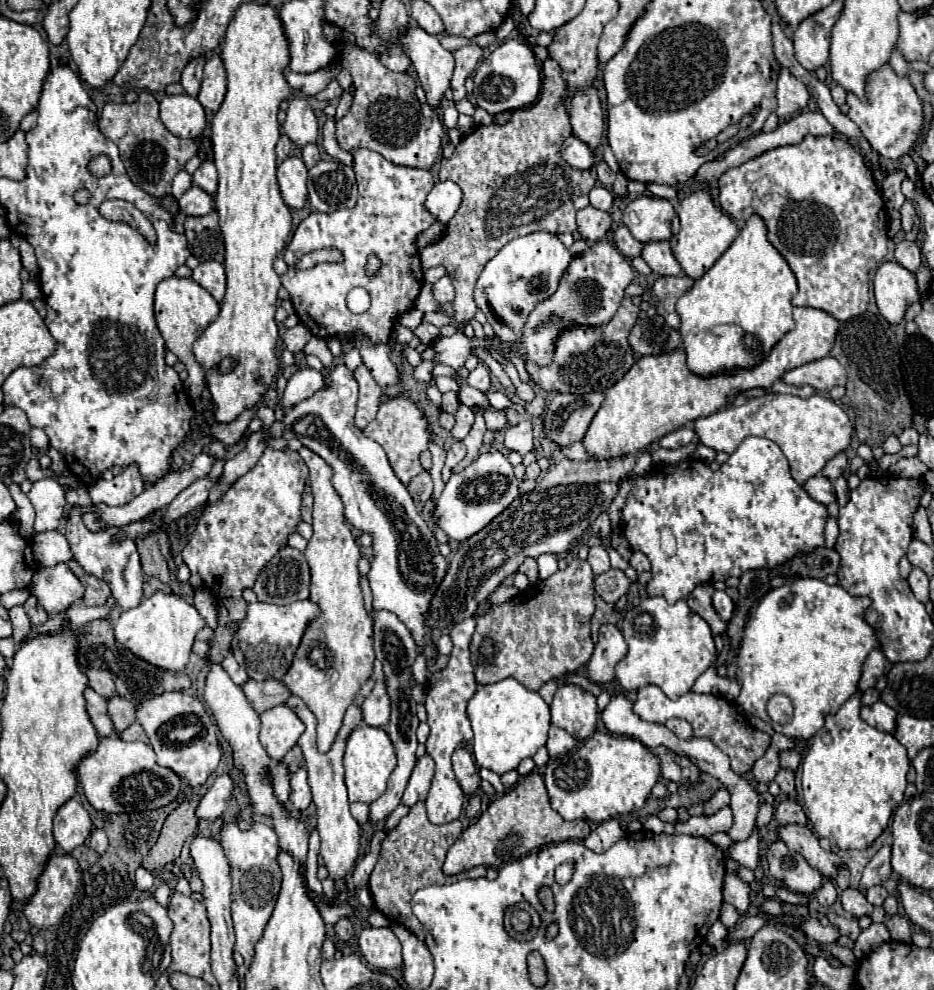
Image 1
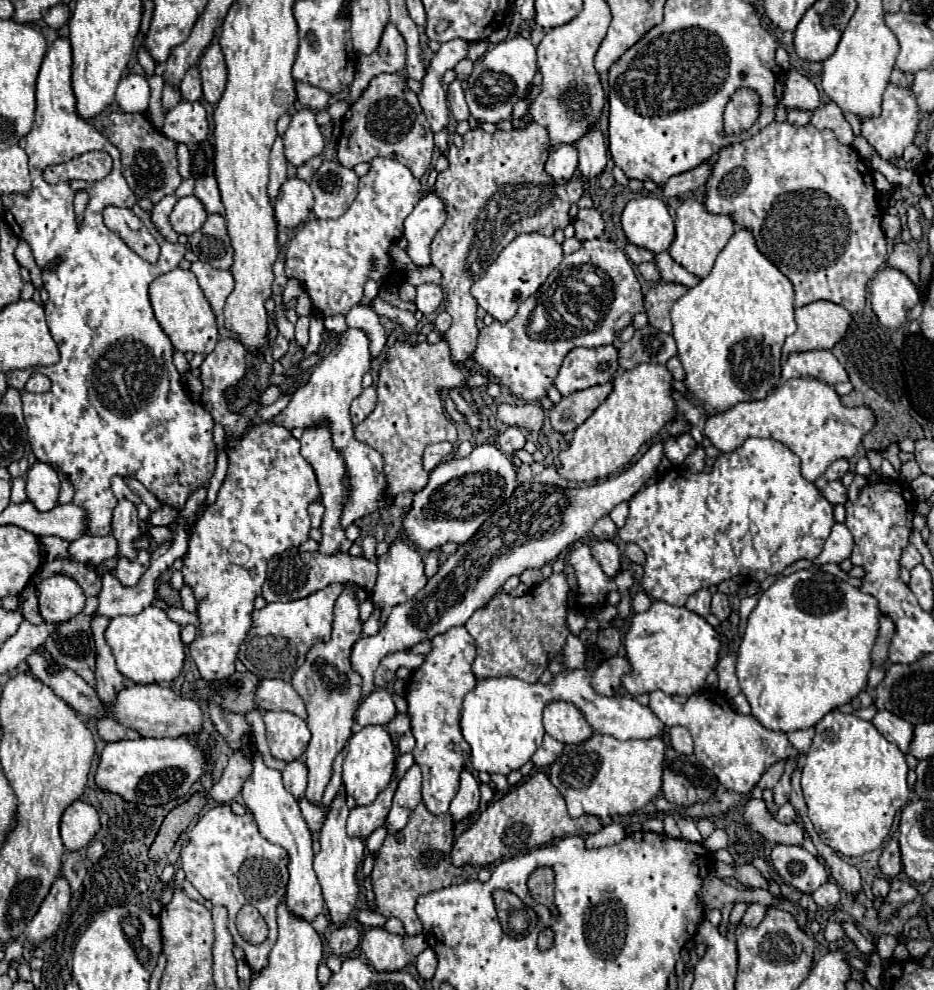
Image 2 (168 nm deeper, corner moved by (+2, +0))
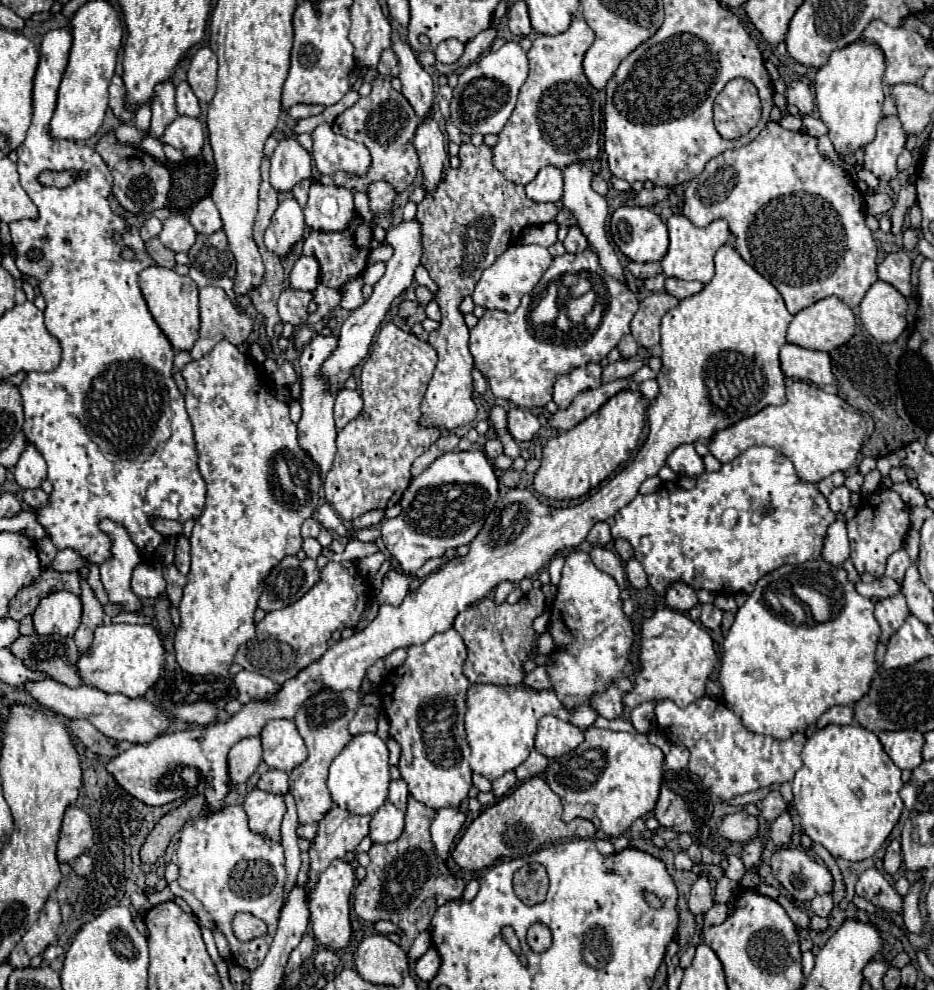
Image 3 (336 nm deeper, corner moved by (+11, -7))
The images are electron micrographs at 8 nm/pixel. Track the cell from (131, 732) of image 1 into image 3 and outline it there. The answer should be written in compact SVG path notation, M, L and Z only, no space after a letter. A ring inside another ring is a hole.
M72 720L70 728L86 748L90 748L92 752L106 756L106 758L114 758L132 746L130 742L118 742L118 740L106 738L88 720Z

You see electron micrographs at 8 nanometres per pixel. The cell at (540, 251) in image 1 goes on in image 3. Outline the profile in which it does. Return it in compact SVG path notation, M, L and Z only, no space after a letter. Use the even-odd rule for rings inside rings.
M512 244L506 252L502 252L496 262L484 270L482 278L478 280L472 300L476 306L486 310L500 310L500 312L514 312L524 294L528 294L538 280L544 276L548 266L552 264L552 256L544 246L538 244Z

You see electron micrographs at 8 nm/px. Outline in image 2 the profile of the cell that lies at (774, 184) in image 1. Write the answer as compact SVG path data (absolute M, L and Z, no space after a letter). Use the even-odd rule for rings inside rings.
M773 121L755 137L719 151L705 183L705 209L713 215L729 215L753 233L757 249L793 283L795 307L825 299L857 313L865 307L867 283L887 261L875 187L873 181L865 181L865 173L867 167L857 151L839 143L833 131L817 129L811 123L795 127Z

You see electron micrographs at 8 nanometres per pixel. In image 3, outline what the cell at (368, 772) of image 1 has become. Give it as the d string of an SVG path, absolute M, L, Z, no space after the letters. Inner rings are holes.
M358 734L330 764L328 790L336 806L352 814L374 814L388 796L388 746L376 734Z

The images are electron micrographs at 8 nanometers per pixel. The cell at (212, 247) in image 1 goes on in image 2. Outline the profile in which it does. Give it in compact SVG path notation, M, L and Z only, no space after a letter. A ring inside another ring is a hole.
M209 215L205 225L189 237L189 245L201 261L215 269L229 269L233 265L233 247L221 215Z

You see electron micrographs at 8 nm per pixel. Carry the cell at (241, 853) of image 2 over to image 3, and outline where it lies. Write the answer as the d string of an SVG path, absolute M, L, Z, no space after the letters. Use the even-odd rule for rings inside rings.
M228 806L220 812L200 816L182 828L176 848L176 864L180 868L178 884L192 892L212 914L216 928L230 942L234 962L254 972L270 950L278 926L278 914L284 902L286 870L282 846L252 834L248 828L248 816L244 814L242 806ZM236 912L250 912L252 916L264 920L268 932L250 942L238 942L230 926Z

